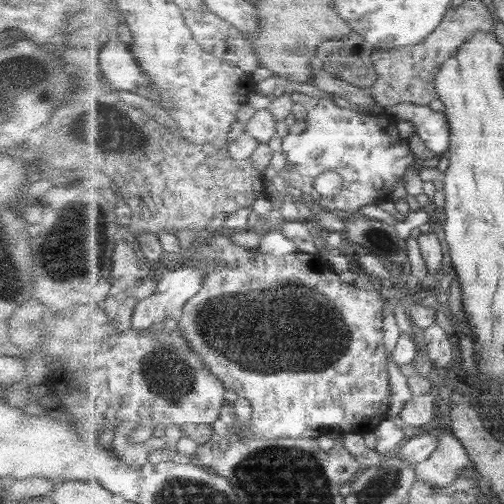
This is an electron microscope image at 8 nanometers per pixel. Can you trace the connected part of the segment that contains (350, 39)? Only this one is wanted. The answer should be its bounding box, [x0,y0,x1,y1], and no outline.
[318,31,378,89]

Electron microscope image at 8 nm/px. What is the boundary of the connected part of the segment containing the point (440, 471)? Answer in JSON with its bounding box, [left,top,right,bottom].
[417,430,474,489]

